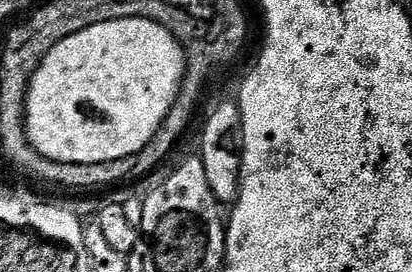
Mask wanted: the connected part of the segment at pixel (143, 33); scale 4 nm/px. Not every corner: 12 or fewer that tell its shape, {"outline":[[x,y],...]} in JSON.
{"outline":[[97,22],[27,91],[47,160],[138,156],[187,53],[163,24]]}

